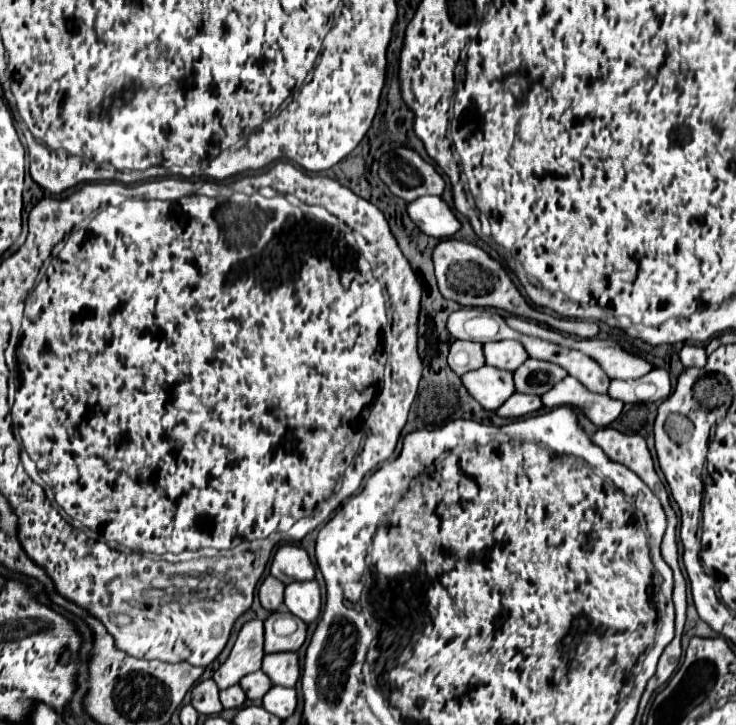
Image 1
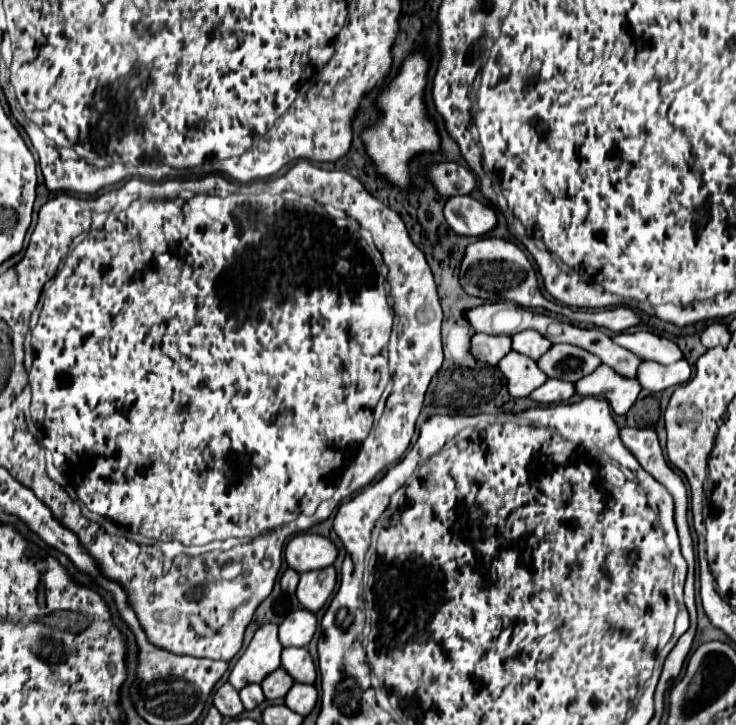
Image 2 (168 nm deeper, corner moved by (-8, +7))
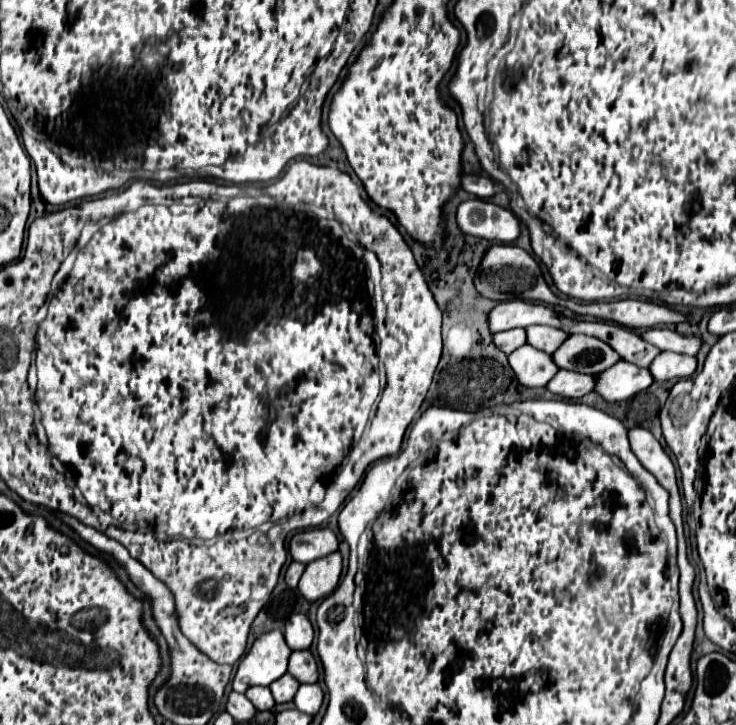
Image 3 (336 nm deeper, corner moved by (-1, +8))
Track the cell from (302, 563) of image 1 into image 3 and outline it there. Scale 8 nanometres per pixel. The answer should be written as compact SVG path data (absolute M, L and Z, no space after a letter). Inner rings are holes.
M326 527L300 531L290 541L290 555L300 563L312 563L334 551L338 551L338 537Z

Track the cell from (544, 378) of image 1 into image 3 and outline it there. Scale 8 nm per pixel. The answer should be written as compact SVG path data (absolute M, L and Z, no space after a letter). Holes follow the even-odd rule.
M570 335L564 345L554 353L560 369L578 373L602 373L620 361L620 355L604 341L590 335Z

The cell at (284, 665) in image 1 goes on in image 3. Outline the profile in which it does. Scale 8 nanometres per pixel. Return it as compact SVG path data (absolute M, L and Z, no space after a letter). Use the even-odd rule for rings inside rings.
M294 651L288 663L288 673L296 677L300 683L316 683L318 663L310 651Z

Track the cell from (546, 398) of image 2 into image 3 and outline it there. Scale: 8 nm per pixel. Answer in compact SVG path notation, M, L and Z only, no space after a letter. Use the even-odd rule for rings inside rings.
M558 371L556 377L546 385L552 393L568 399L580 399L594 391L596 377L576 371Z

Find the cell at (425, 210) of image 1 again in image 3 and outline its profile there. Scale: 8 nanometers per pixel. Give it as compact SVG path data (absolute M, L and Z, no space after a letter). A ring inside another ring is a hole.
M484 199L462 203L456 217L464 233L490 241L514 243L522 233L522 223L510 209Z

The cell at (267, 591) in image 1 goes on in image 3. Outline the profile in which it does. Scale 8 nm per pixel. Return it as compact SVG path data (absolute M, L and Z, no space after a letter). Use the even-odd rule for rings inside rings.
M296 561L290 563L290 567L288 567L288 571L286 571L286 583L288 583L288 587L294 589L294 587L298 585L298 581L300 581L304 569L306 569L304 563L296 563Z

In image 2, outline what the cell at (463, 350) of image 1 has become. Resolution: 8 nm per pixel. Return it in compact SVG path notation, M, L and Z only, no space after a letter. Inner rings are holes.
M475 334L471 338L471 354L489 366L497 366L497 362L511 352L511 338L509 336L489 336L489 334Z

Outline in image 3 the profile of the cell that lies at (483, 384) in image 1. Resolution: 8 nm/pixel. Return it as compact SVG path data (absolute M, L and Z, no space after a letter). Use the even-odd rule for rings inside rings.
M524 345L508 355L508 361L524 387L546 387L548 381L560 371L552 355L532 345Z

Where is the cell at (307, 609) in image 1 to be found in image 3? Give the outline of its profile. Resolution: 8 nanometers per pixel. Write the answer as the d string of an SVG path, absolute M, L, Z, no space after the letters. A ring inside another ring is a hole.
M334 551L328 557L308 563L308 567L298 583L298 591L308 601L316 601L320 597L330 595L336 589L340 575L342 575L342 555L340 555L340 551Z

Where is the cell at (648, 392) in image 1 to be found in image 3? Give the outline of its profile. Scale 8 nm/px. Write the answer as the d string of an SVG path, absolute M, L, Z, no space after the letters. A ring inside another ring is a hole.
M664 351L656 357L656 361L652 361L650 371L652 371L652 377L656 381L668 381L668 379L674 379L674 377L684 379L684 377L694 375L696 365L698 365L696 357Z

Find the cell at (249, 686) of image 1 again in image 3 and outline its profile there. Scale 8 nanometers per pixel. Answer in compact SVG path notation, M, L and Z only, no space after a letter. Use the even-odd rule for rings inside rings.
M286 673L284 677L280 677L280 681L274 681L270 685L270 691L272 691L276 703L288 703L294 699L298 687L300 687L300 683L290 673Z

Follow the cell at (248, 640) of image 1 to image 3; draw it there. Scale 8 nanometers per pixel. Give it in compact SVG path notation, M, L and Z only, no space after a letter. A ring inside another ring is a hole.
M280 629L256 637L252 649L242 657L234 675L232 687L236 693L246 693L254 685L270 685L288 671L288 657L292 649L286 645Z

